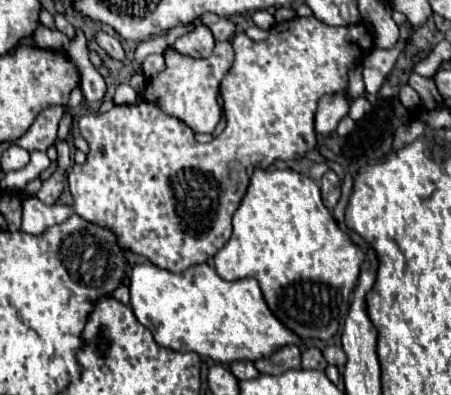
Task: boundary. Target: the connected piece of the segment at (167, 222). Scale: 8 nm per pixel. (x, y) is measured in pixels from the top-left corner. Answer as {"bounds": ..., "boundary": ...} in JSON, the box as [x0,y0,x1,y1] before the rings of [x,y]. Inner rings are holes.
{"bounds":[21,16,371,272],"boundary":[[[315,16],[309,18],[293,18],[289,22],[281,22],[275,24],[269,30],[269,38],[263,42],[251,42],[247,38],[247,34],[237,34],[233,38],[233,48],[235,48],[235,62],[229,68],[229,72],[225,74],[225,78],[221,80],[221,92],[223,92],[223,100],[225,100],[225,114],[227,114],[227,126],[225,130],[215,136],[215,140],[211,140],[209,144],[199,144],[195,139],[194,132],[181,120],[171,118],[167,114],[163,114],[157,106],[151,106],[149,102],[139,102],[139,104],[123,104],[123,106],[113,106],[109,112],[103,114],[87,114],[79,118],[79,132],[81,136],[87,140],[89,144],[89,152],[87,152],[87,162],[85,164],[75,164],[69,172],[69,186],[71,186],[71,194],[73,194],[73,206],[35,206],[35,198],[29,198],[23,202],[23,226],[21,230],[27,234],[41,234],[45,228],[51,228],[53,224],[63,224],[67,218],[71,218],[73,214],[81,216],[87,222],[93,222],[109,232],[113,232],[117,236],[117,242],[123,250],[135,252],[145,256],[151,264],[159,266],[159,268],[167,268],[171,272],[183,272],[189,266],[201,264],[207,258],[211,258],[229,238],[231,238],[231,218],[233,212],[237,210],[237,206],[241,204],[241,198],[247,190],[249,178],[253,174],[255,168],[269,168],[275,160],[295,160],[305,156],[309,150],[313,150],[317,146],[317,134],[315,134],[315,110],[317,110],[317,100],[325,94],[331,92],[345,92],[347,88],[347,68],[351,64],[361,62],[363,58],[367,58],[367,54],[371,52],[371,30],[365,24],[355,24],[355,26],[327,26],[323,22],[319,22]]]}

